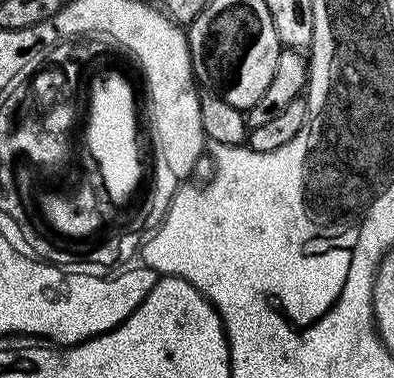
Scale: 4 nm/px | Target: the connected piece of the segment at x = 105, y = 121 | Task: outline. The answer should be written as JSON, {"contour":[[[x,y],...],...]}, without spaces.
{"contour":[[[109,77],[108,81],[100,81],[91,95],[89,111],[91,149],[95,157],[99,158],[96,165],[103,170],[110,199],[118,202],[129,197],[128,191],[132,185],[137,184],[136,175],[139,172],[135,138],[132,137],[132,101],[128,86],[124,85],[124,81],[120,81],[119,77]]]}

